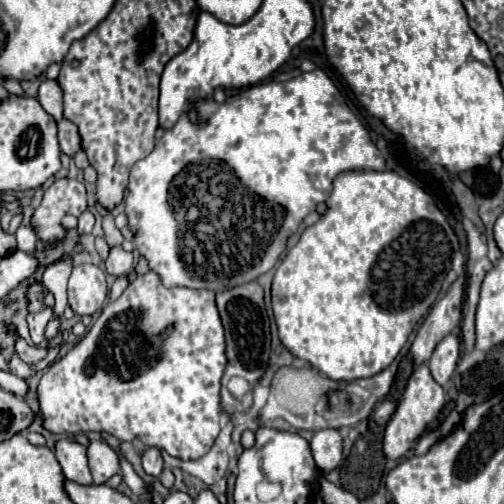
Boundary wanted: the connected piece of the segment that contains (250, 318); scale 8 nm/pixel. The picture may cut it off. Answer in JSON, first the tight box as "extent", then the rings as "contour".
{"extent":[216,282,270,386],"contour":[[[248,282],[230,290],[216,294],[216,304],[220,310],[220,318],[226,330],[226,356],[228,366],[224,370],[222,382],[228,382],[232,376],[248,378],[252,386],[264,376],[270,358],[270,320],[264,308],[262,286],[258,282]]]}

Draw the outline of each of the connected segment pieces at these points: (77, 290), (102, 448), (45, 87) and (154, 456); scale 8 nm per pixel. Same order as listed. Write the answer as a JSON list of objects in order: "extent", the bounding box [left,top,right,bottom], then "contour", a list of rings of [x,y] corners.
[{"extent":[68,264,108,316],"contour":[[[92,264],[74,266],[68,280],[68,304],[76,316],[86,316],[102,310],[108,298],[106,274]]]},{"extent":[86,440,120,484],"contour":[[[90,440],[86,452],[88,452],[88,464],[90,464],[90,470],[92,470],[96,484],[106,482],[112,474],[120,472],[118,456],[106,442]]]},{"extent":[38,80,64,122],"contour":[[[44,80],[40,86],[40,96],[38,102],[42,104],[42,108],[56,120],[60,122],[64,118],[64,102],[62,102],[62,90],[58,86],[58,82],[54,80]]]},{"extent":[142,448,162,478],"contour":[[[148,448],[144,454],[142,454],[142,468],[148,476],[154,476],[158,478],[160,472],[162,472],[162,456],[160,456],[160,450],[156,448]]]}]

